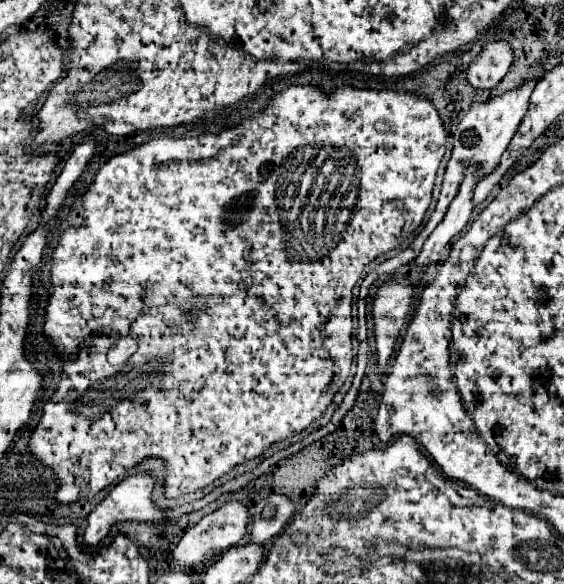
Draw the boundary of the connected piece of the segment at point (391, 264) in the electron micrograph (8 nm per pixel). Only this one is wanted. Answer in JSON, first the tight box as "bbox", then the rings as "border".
{"bbox":[357,79,536,336],"border":[[[528,79],[528,81],[524,81],[522,85],[516,85],[514,89],[506,91],[504,95],[488,97],[486,101],[474,101],[474,103],[470,105],[468,113],[462,117],[462,121],[458,123],[458,129],[454,131],[454,149],[452,149],[452,157],[450,157],[450,161],[448,161],[448,165],[446,165],[446,177],[444,177],[442,191],[440,191],[440,197],[438,197],[438,203],[436,203],[436,209],[434,209],[430,221],[428,221],[426,227],[418,233],[418,237],[406,247],[406,251],[402,251],[402,253],[398,253],[398,255],[394,255],[394,257],[382,261],[380,265],[376,265],[374,271],[368,273],[366,279],[363,279],[360,285],[357,301],[359,334],[366,336],[368,320],[366,301],[370,296],[370,289],[375,284],[376,279],[378,279],[380,275],[384,275],[384,273],[388,273],[388,275],[396,273],[402,265],[406,265],[406,263],[410,263],[412,259],[418,257],[418,253],[420,253],[420,249],[422,249],[426,237],[428,237],[428,235],[434,231],[434,227],[442,221],[442,217],[444,217],[444,213],[446,213],[446,209],[448,209],[448,205],[450,205],[450,201],[452,201],[452,197],[456,195],[456,189],[458,189],[460,179],[462,179],[464,163],[480,163],[480,165],[482,165],[482,169],[480,169],[480,175],[482,175],[482,177],[488,175],[488,173],[498,165],[500,155],[504,153],[504,149],[508,147],[510,139],[512,139],[514,133],[518,131],[518,123],[522,123],[522,115],[526,115],[526,107],[530,105],[530,91],[534,89],[534,85],[536,85],[536,79]]]}

